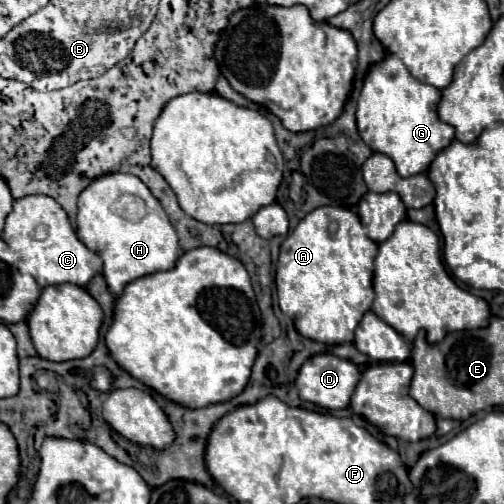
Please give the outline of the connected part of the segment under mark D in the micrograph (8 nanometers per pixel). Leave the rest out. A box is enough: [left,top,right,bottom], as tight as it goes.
[296,354,360,410]

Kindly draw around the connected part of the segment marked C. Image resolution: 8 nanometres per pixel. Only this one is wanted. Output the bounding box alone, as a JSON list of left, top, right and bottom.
[2,194,102,292]

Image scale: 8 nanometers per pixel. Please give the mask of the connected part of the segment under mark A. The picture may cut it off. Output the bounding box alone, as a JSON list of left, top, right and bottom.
[276,206,378,344]

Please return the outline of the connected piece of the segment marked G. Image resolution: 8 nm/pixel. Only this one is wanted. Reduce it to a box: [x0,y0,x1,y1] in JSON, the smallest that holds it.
[356,54,454,176]

